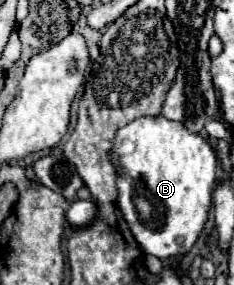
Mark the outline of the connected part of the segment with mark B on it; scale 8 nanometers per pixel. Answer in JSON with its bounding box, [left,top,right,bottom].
[114,116,216,260]

